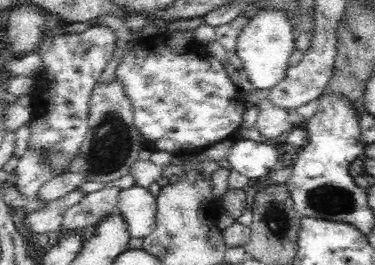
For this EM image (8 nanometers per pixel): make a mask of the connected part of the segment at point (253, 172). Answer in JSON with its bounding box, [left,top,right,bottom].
[227,138,278,180]

